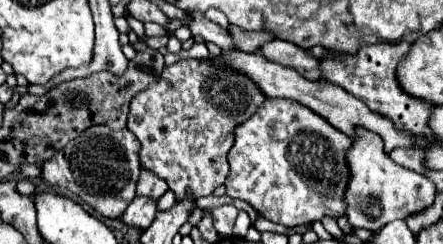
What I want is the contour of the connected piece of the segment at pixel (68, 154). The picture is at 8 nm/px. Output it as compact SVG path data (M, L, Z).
M91 125L81 137L69 141L53 159L41 165L41 179L51 187L63 187L91 205L103 217L115 219L129 207L135 197L137 179L141 173L139 163L139 141L127 129L113 131L107 125Z

